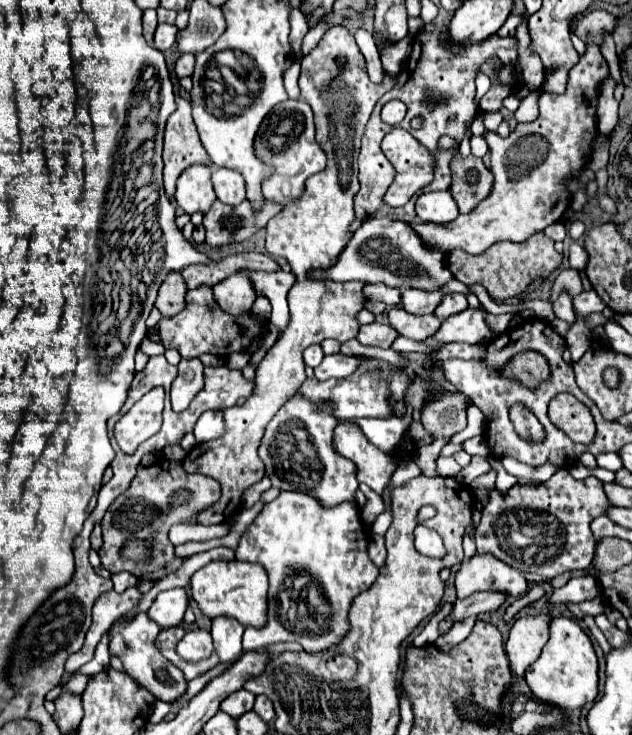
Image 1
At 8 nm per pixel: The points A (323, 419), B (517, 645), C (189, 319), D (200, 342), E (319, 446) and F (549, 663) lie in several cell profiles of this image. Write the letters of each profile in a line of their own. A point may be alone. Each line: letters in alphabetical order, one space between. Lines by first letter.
A E
B
C D
F

